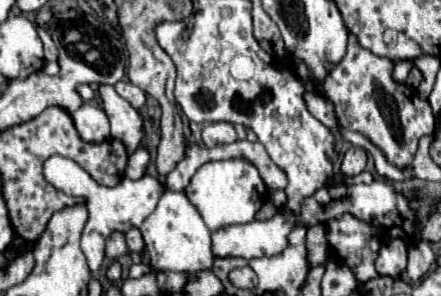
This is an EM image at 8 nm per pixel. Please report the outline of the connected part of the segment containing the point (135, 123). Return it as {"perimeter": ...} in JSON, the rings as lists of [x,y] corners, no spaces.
{"perimeter":[[[100,85],[98,95],[102,99],[102,109],[106,111],[110,125],[112,125],[112,137],[120,139],[128,155],[134,153],[134,149],[142,143],[142,117],[140,113],[124,101],[112,85]]]}

